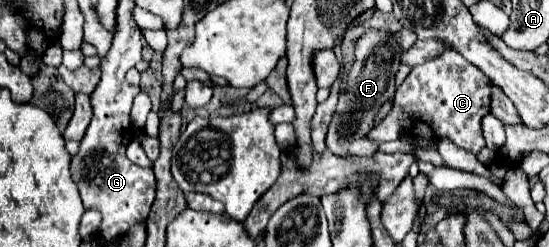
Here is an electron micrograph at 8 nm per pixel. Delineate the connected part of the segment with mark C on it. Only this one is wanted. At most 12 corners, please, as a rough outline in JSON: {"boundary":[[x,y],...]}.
{"boundary":[[455,50],[413,66],[375,142],[477,154],[491,80]]}

